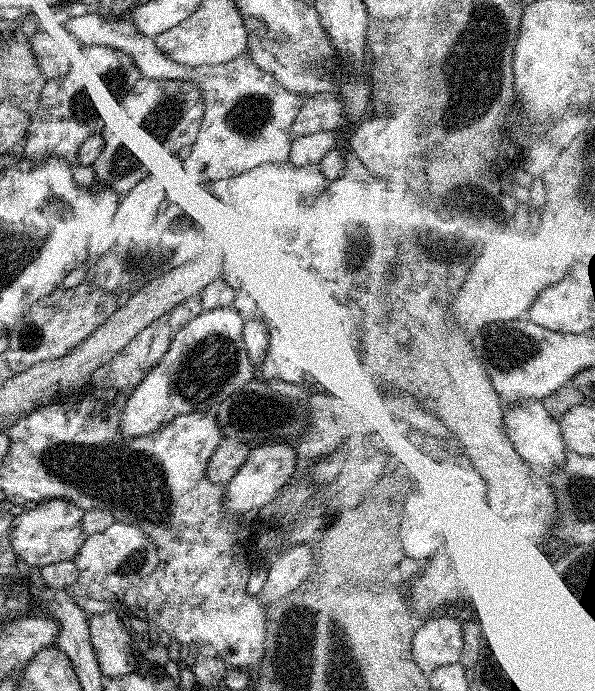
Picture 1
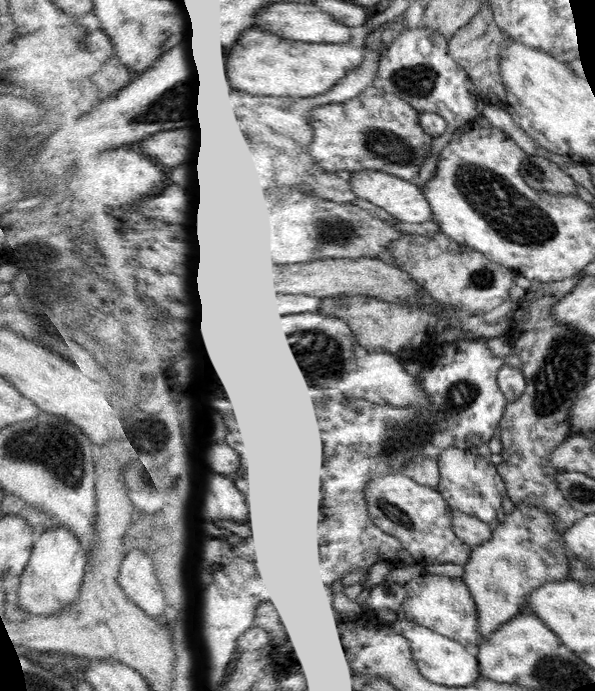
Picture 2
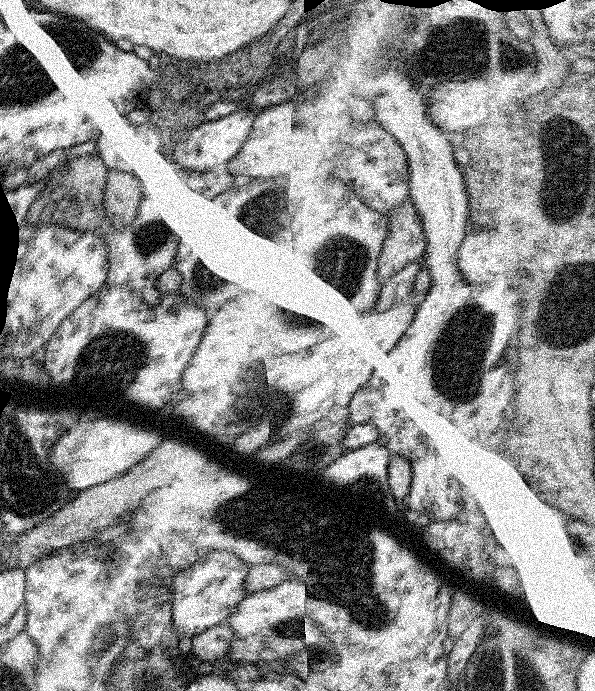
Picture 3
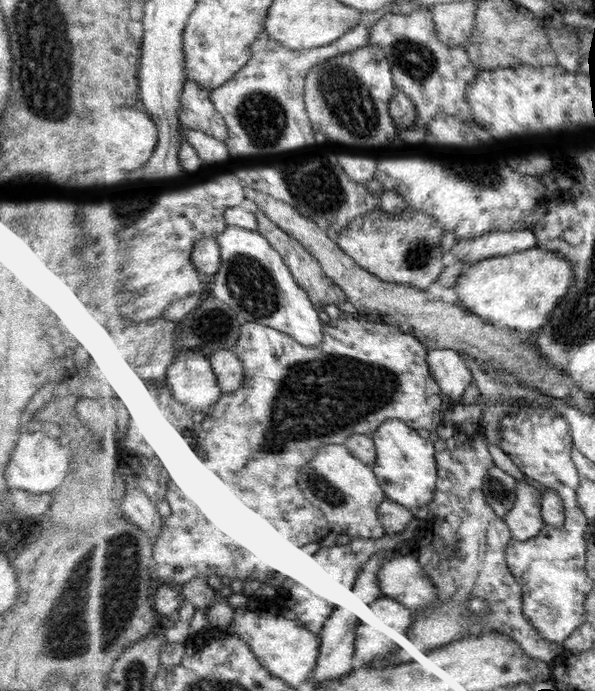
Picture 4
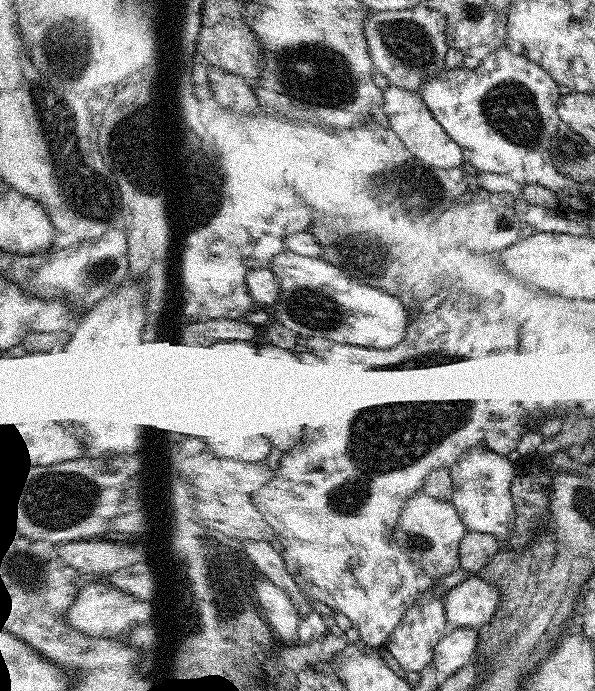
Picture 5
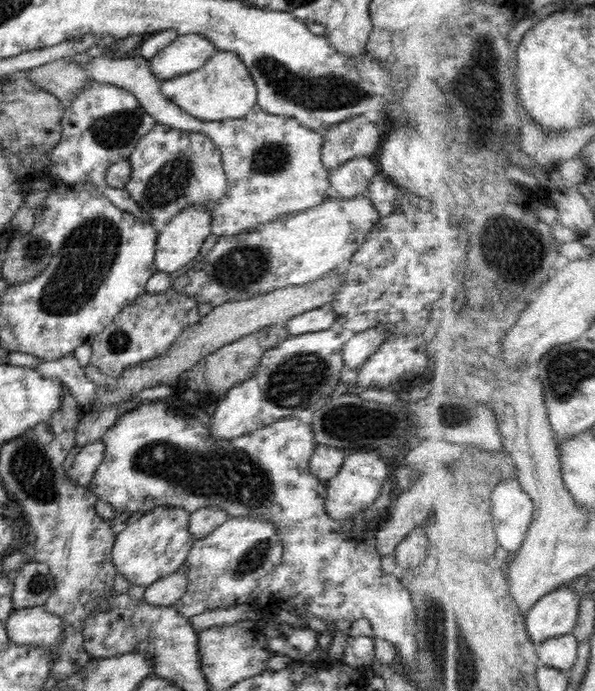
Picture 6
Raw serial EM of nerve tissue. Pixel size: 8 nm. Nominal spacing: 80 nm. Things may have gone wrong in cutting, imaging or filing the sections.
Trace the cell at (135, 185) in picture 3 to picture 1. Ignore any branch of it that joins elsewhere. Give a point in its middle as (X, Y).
(52, 57)

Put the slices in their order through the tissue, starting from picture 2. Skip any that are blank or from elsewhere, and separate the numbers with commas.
2, 6, 1, 4, 3, 5

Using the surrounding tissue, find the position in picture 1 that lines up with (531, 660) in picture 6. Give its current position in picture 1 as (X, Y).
(419, 681)

